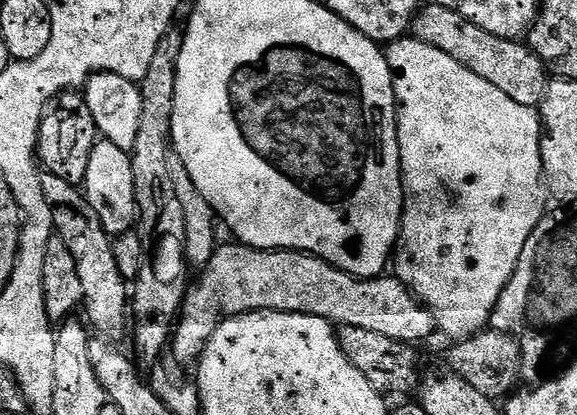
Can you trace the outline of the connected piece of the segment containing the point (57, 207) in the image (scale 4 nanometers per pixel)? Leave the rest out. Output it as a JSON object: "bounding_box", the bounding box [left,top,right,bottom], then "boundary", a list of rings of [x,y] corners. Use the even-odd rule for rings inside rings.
{"bounding_box":[40,174,129,337],"boundary":[[[40,174],[41,197],[45,197],[45,205],[49,205],[51,226],[58,238],[69,245],[69,253],[73,253],[73,261],[77,261],[77,277],[81,279],[83,294],[82,310],[87,310],[86,322],[96,327],[103,337],[113,337],[123,326],[129,323],[129,283],[121,277],[121,269],[117,269],[117,257],[113,257],[113,239],[102,227],[101,218],[89,205],[89,201],[81,194],[74,183],[61,181],[61,177]]]}

